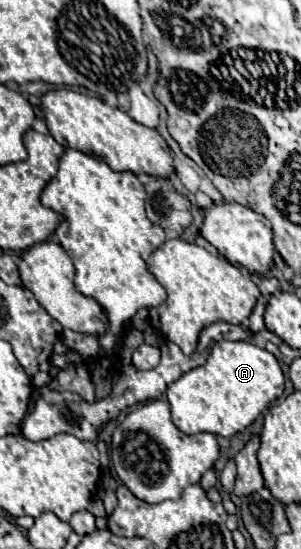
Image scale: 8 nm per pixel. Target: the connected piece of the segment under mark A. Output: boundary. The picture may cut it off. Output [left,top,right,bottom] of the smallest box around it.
[166,340,282,436]

